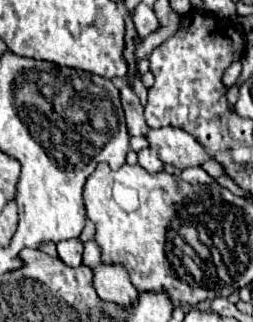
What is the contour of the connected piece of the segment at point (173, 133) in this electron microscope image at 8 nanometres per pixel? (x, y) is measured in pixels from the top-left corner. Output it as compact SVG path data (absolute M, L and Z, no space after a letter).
M177 127L149 129L145 139L149 141L149 147L157 151L163 163L171 163L179 169L199 167L203 161L209 159L209 155L205 155L205 149L197 143L197 139L193 139L193 135Z

